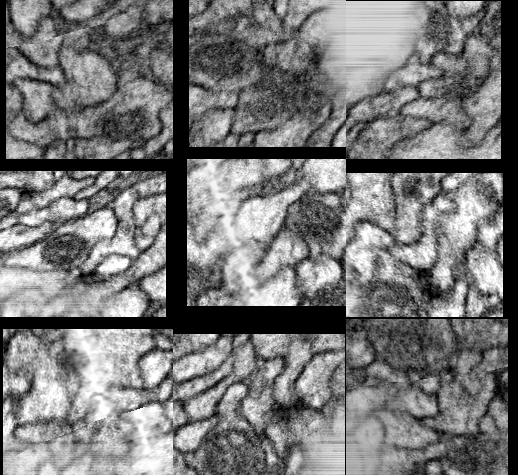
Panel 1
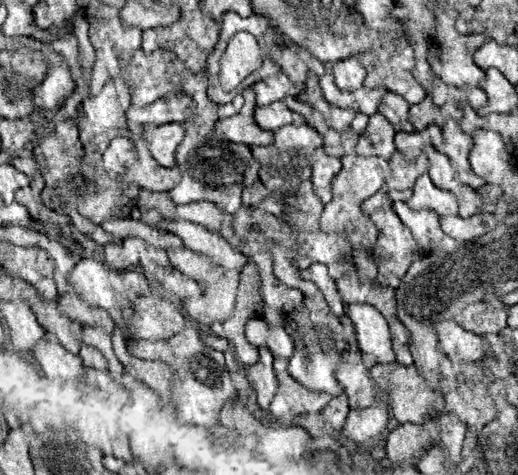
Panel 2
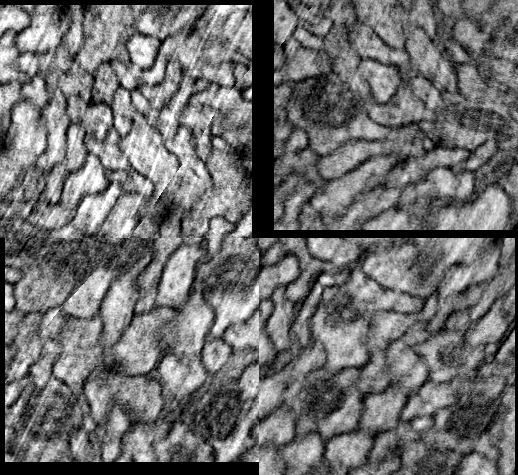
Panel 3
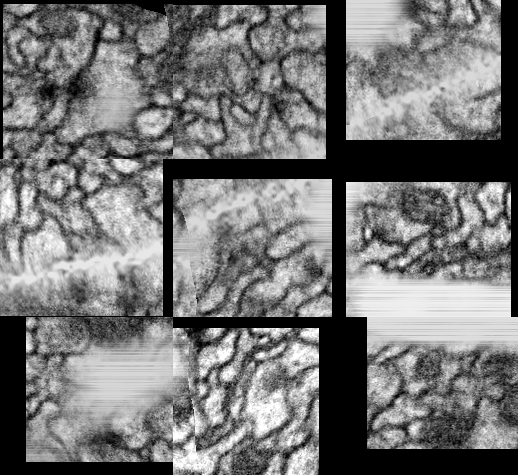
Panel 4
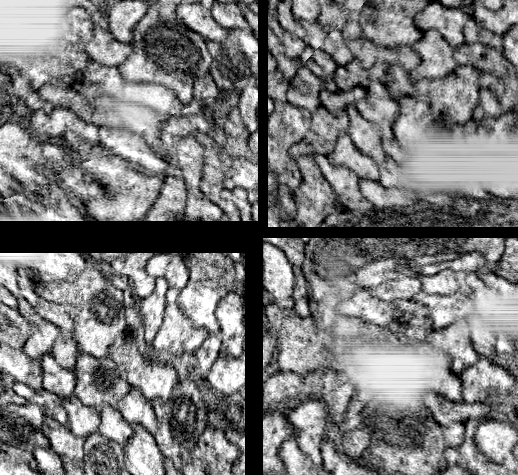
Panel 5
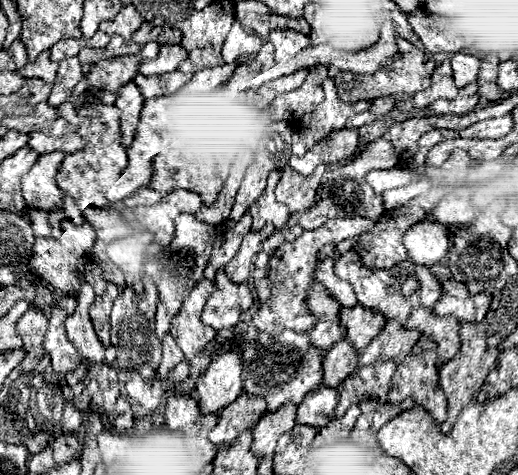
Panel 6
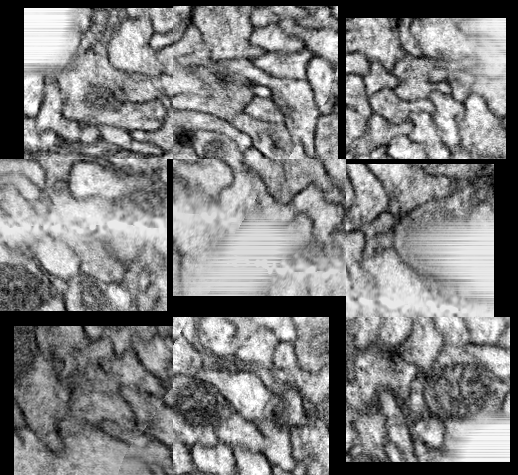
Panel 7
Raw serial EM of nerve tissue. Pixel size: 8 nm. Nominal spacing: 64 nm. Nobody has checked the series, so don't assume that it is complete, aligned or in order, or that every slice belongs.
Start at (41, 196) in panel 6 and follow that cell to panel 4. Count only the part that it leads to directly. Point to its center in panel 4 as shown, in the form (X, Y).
(104, 292)

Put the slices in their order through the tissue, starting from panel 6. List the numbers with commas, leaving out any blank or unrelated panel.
6, 7, 1, 4, 3, 2, 5

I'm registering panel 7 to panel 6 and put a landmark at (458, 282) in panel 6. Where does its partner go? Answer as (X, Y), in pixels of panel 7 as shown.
(49, 302)

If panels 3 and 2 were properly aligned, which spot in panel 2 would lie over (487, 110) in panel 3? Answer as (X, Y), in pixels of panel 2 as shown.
(64, 176)

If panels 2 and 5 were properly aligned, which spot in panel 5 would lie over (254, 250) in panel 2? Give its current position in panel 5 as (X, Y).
(182, 164)

